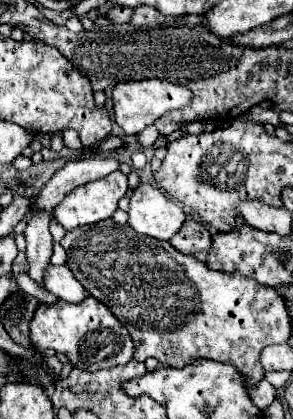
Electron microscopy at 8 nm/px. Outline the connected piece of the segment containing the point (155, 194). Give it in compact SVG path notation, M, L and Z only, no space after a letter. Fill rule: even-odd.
M139 184L135 188L129 206L129 224L135 232L157 240L171 240L185 220L183 208L157 186Z

